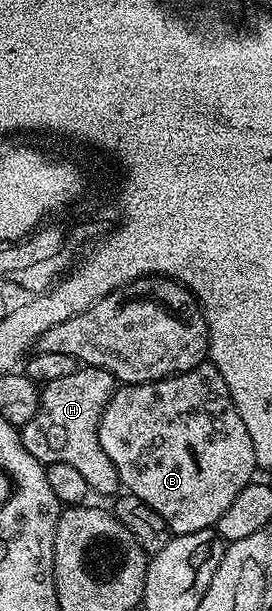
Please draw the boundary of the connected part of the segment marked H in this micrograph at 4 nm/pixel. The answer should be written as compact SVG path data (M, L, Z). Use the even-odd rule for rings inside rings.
M82 365L76 371L72 371L72 375L52 379L52 383L41 386L36 415L32 415L32 419L28 419L28 423L21 426L20 429L23 447L28 449L29 454L34 455L45 466L52 463L69 463L71 467L76 467L76 471L80 471L80 475L84 475L88 487L102 497L110 497L120 489L116 463L112 463L112 459L108 459L104 447L100 447L100 435L98 434L100 419L112 399L115 388L114 377L108 371L104 371L100 367Z

